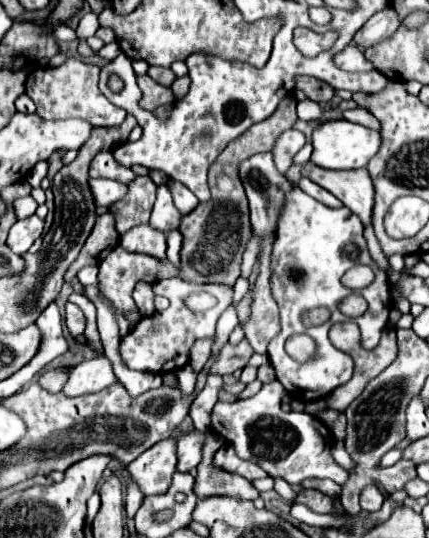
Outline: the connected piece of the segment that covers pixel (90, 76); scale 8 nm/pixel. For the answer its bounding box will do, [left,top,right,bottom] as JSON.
[26,59,126,127]

